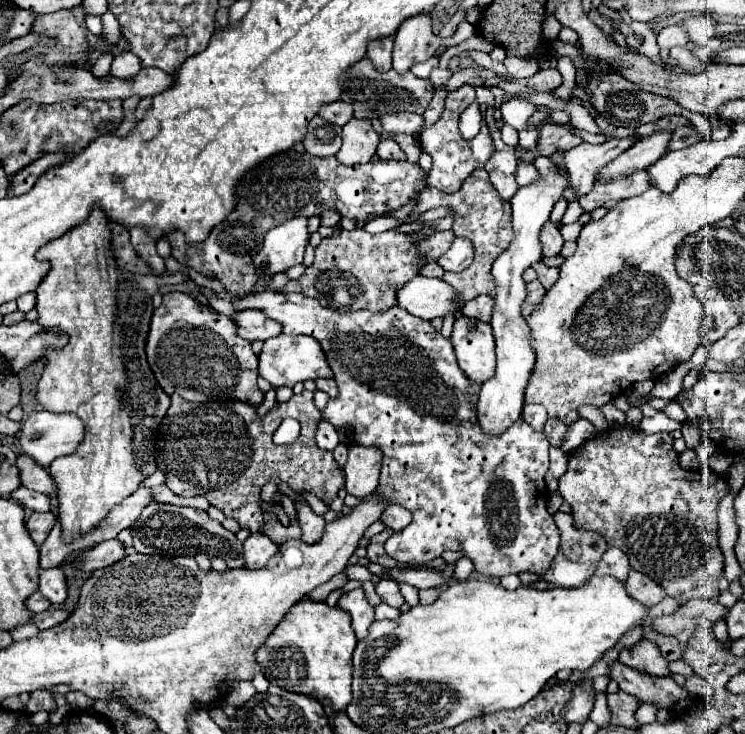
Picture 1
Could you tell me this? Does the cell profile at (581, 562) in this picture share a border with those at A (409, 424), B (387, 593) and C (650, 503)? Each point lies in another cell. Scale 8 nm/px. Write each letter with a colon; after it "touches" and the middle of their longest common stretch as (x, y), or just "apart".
A: touches (558, 544)
B: apart
C: touches (588, 531)

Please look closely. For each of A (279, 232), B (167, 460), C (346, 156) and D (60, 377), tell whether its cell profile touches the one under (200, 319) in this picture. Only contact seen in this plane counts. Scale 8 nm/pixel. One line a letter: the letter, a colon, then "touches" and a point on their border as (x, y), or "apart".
A: apart
B: touches (212, 399)
C: apart
D: touches (147, 359)

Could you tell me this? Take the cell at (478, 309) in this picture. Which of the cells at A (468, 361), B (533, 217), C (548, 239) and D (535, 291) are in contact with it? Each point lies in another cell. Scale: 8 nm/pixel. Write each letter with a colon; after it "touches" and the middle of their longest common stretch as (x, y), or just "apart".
A: touches (474, 318)
B: touches (494, 310)
C: apart
D: apart

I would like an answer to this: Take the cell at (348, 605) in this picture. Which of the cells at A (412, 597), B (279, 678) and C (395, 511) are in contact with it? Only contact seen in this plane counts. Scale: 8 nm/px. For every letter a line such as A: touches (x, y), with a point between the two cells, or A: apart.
A: apart
B: touches (350, 619)
C: apart

